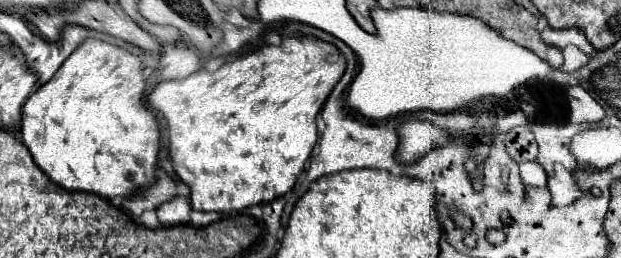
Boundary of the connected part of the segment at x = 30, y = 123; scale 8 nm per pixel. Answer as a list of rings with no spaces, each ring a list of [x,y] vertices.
[[[86,40],[68,56],[68,60],[58,68],[58,72],[26,100],[26,104],[22,108],[22,142],[30,150],[34,162],[44,170],[44,174],[50,180],[54,180],[58,186],[62,186],[70,192],[92,192],[92,194],[104,196],[106,200],[112,200],[116,196],[128,196],[138,188],[146,188],[154,182],[154,168],[156,168],[156,158],[158,158],[160,132],[158,132],[156,116],[150,112],[150,108],[144,102],[144,86],[146,86],[146,80],[142,76],[142,62],[136,54],[132,54],[124,48],[112,46],[108,42],[102,42],[102,40]]]

